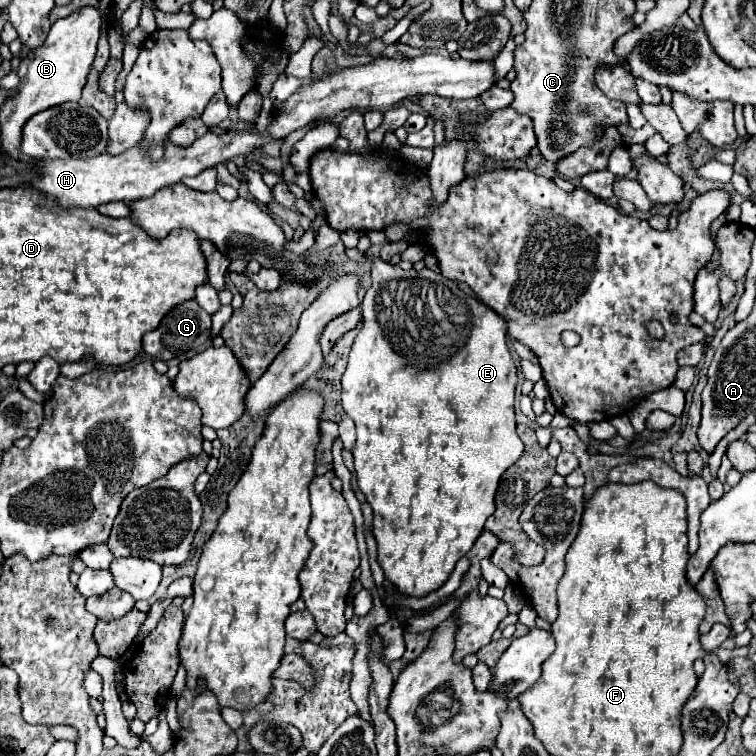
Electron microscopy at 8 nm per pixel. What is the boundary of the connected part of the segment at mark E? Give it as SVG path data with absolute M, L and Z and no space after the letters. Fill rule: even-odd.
M380 256L372 258L372 286L368 288L362 300L362 328L352 344L348 368L342 376L342 406L344 412L356 422L358 440L352 450L354 454L354 470L358 478L358 486L366 496L366 502L374 510L374 536L378 542L378 562L384 568L386 578L404 594L408 596L426 596L428 592L438 590L452 574L456 562L474 546L476 538L484 530L484 520L494 512L494 494L500 482L500 476L518 462L524 452L524 444L516 434L516 414L514 414L514 390L518 384L516 364L508 350L508 336L506 336L506 320L496 314L492 308L482 304L480 300L468 296L458 288L456 282L436 274L428 268L416 270L402 270L400 266L392 266L384 262ZM410 322L418 330L418 342L424 350L404 350L404 328L408 330Z

